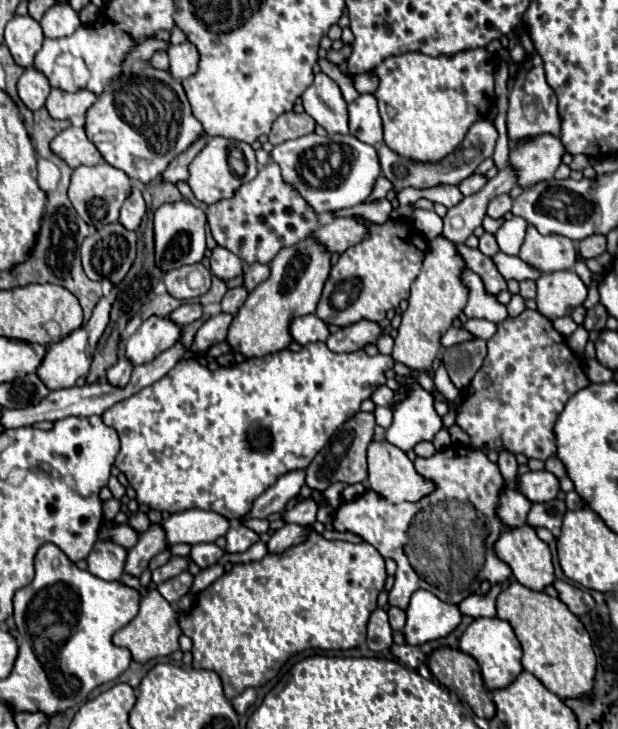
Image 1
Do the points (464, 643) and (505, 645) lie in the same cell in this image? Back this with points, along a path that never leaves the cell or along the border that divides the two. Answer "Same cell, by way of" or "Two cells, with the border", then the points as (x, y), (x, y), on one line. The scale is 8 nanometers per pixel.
Same cell, by way of (478, 644), (505, 640)

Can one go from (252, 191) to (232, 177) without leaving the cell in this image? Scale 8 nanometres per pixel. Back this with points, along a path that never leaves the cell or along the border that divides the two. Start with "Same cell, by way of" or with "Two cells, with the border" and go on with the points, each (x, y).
Two cells, with the border (205, 206), (234, 196), (235, 190), (241, 184), (250, 182), (257, 176), (259, 168)

